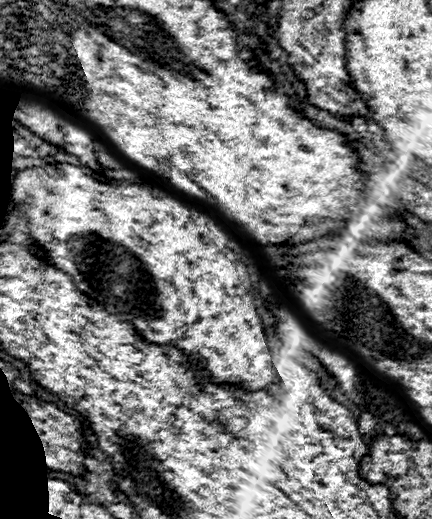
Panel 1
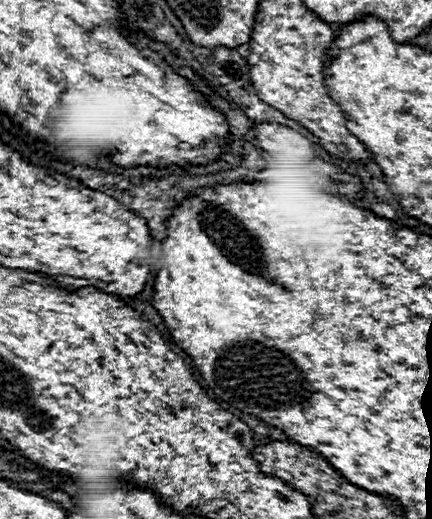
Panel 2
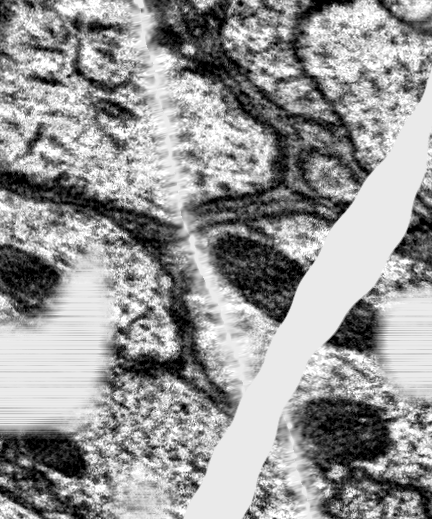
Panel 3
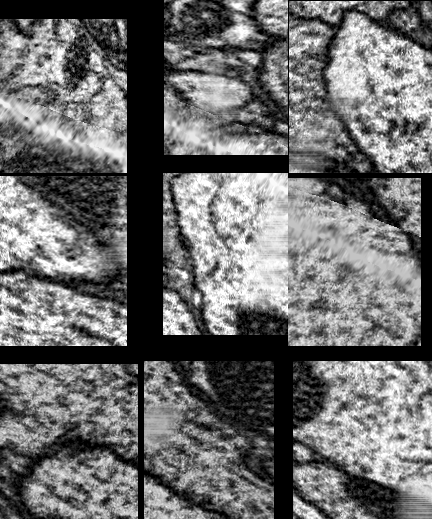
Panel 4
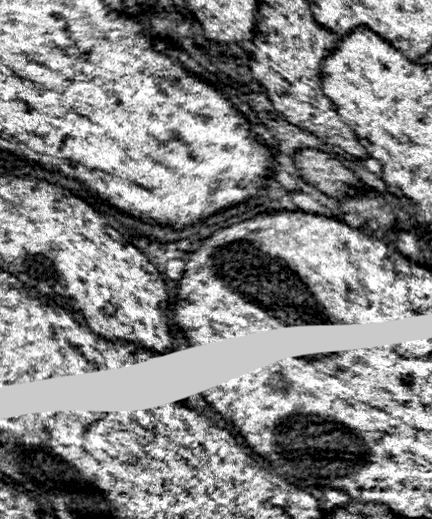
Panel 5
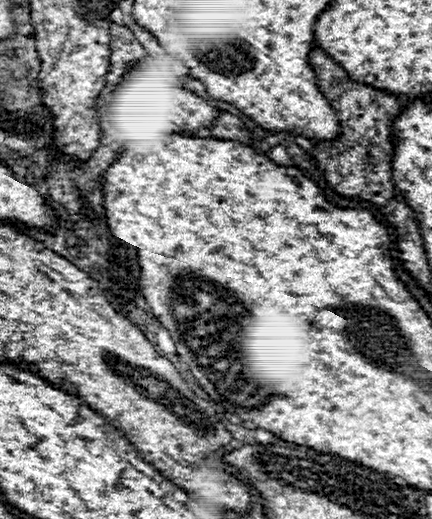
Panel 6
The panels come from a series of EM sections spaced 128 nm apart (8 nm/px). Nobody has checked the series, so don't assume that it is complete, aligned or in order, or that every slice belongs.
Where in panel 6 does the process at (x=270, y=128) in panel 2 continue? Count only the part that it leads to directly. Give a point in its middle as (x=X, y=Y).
(x=178, y=106)

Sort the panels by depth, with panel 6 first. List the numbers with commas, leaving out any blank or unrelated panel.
6, 4, 2, 5, 3, 1

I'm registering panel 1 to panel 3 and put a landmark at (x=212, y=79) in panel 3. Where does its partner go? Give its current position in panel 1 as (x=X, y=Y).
(x=266, y=95)

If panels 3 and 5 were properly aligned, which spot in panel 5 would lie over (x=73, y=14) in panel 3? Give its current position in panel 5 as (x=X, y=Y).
(x=68, y=26)

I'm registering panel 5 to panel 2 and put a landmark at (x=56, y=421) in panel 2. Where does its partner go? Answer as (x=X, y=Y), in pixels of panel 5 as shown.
(x=104, y=506)

